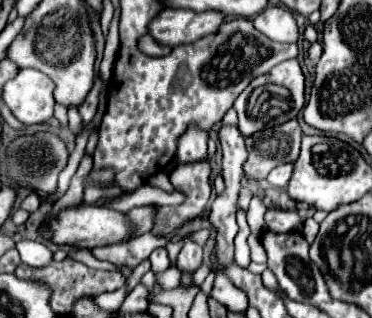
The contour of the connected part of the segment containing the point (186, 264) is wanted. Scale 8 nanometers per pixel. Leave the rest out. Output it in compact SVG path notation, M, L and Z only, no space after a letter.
M186 236L184 240L184 246L176 258L176 268L182 272L182 278L180 278L180 285L192 286L192 274L200 268L202 264L202 246L198 246L196 242L190 240L190 236Z

